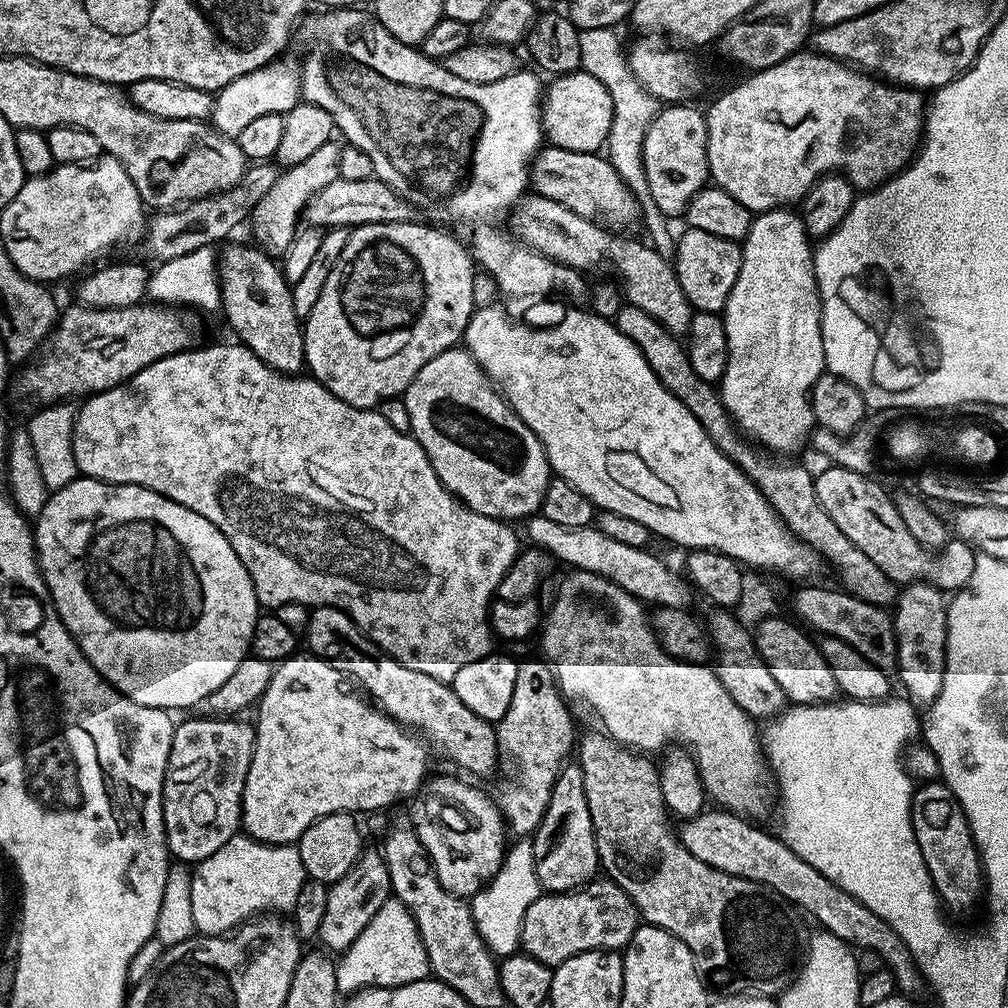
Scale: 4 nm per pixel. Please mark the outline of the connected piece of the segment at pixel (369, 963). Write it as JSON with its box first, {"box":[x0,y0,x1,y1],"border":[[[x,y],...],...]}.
{"box":[336,898,430,994],"border":[[[389,898],[374,914],[370,926],[358,934],[358,938],[339,957],[336,976],[340,979],[340,991],[351,994],[361,988],[397,988],[410,982],[429,979],[430,969],[422,935],[410,910],[402,901]]]}

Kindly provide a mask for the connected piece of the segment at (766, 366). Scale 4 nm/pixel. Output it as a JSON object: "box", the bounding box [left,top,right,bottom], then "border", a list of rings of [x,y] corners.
{"box":[718,207,826,454],"border":[[[782,207],[759,213],[744,235],[738,282],[734,282],[734,290],[730,290],[730,298],[722,313],[728,361],[724,376],[718,382],[720,400],[737,429],[749,441],[772,454],[792,454],[788,452],[796,452],[803,444],[805,447],[809,443],[816,424],[812,413],[812,387],[816,379],[826,372],[814,248],[808,243],[808,231],[795,211]]]}

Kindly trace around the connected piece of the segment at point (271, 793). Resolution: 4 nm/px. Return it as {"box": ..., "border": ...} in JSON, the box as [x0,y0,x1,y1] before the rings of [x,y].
{"box":[240,654,430,844],"border":[[[293,654],[289,656],[288,659],[279,661],[279,663],[275,665],[272,677],[270,678],[270,686],[266,686],[260,703],[255,709],[255,712],[257,711],[256,720],[254,719],[256,745],[254,746],[254,754],[250,762],[250,770],[246,774],[246,786],[242,794],[240,823],[243,831],[247,833],[247,835],[252,836],[255,840],[262,841],[264,844],[296,844],[300,839],[300,835],[303,834],[315,820],[321,820],[323,816],[329,816],[335,812],[350,812],[353,814],[376,812],[379,808],[390,807],[396,799],[406,799],[405,801],[407,801],[409,798],[415,797],[416,793],[420,791],[421,784],[424,783],[430,772],[430,769],[428,769],[429,749],[419,735],[413,734],[403,724],[395,722],[387,713],[381,711],[379,707],[369,703],[369,701],[349,683],[346,676],[336,670],[332,664],[325,660],[320,660],[319,657],[311,654],[300,655],[301,654]]]}

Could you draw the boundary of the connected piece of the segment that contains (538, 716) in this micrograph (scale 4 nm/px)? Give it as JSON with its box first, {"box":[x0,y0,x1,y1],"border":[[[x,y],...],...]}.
{"box":[492,659,578,838],"border":[[[543,659],[523,660],[518,663],[518,679],[514,681],[514,698],[510,698],[510,706],[506,706],[506,714],[495,721],[496,730],[496,754],[498,768],[502,773],[506,772],[506,778],[502,779],[492,789],[493,801],[505,821],[505,825],[515,837],[526,838],[535,833],[544,817],[546,806],[549,805],[550,794],[553,793],[554,782],[564,767],[568,756],[573,755],[574,745],[578,740],[578,731],[572,725],[572,712],[567,700],[560,692],[556,684],[553,669]]]}

